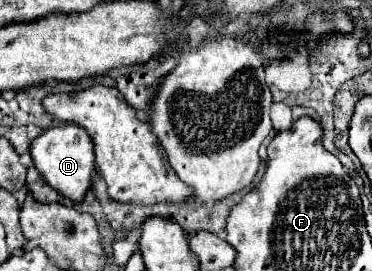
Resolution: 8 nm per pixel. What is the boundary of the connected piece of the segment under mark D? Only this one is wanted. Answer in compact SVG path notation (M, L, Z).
M64 123L58 127L46 129L38 139L32 141L30 155L34 159L36 169L44 177L44 181L52 189L56 189L62 197L68 197L72 201L82 201L86 197L96 163L94 163L94 145L82 127L78 127L74 123L70 123L70 125Z

